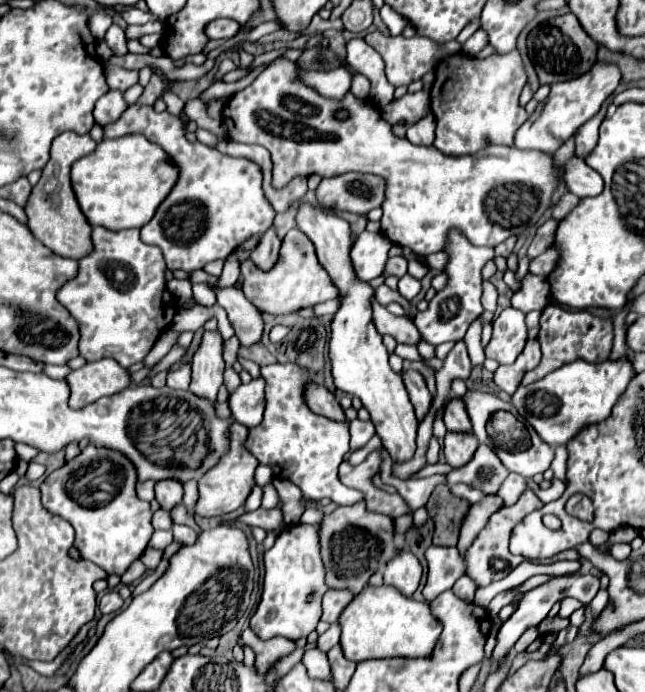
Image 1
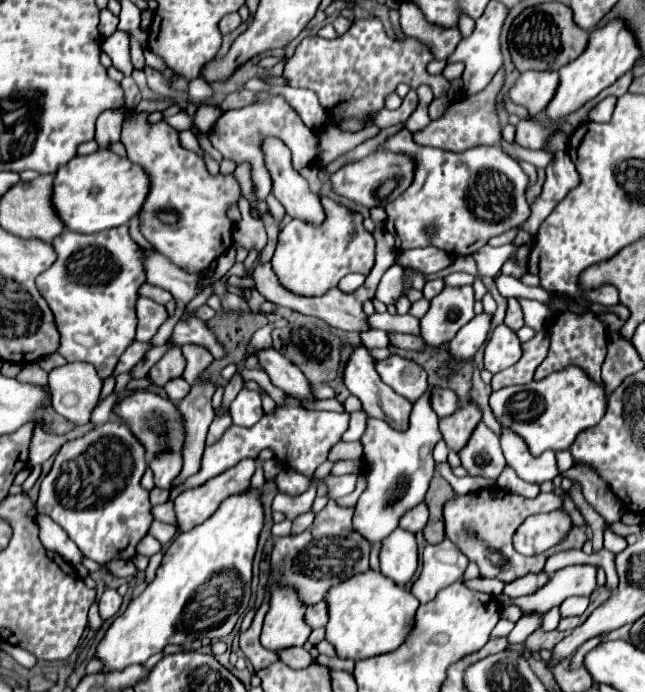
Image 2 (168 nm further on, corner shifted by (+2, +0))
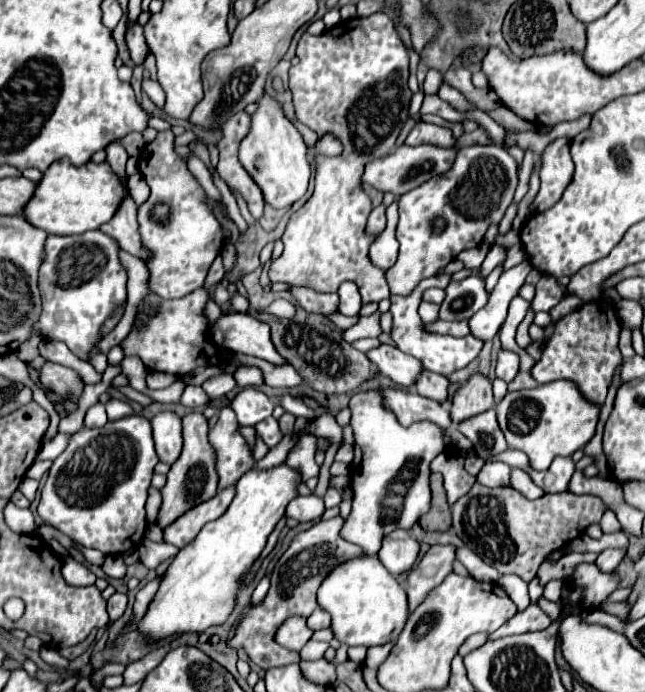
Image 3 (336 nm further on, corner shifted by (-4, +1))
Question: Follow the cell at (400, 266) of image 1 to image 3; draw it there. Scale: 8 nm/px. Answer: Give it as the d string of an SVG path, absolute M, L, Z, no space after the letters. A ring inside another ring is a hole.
M290 287L288 295L292 295L292 299L308 313L318 313L324 317L336 313L340 305L338 293L318 293L308 287Z

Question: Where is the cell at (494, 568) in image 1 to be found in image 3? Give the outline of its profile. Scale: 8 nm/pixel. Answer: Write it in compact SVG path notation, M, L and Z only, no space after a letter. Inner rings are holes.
M474 487L452 505L452 531L460 541L480 555L500 575L518 575L532 581L538 567L554 553L564 549L572 539L580 537L592 523L600 523L606 505L596 495L556 493L536 501L526 499L512 487Z

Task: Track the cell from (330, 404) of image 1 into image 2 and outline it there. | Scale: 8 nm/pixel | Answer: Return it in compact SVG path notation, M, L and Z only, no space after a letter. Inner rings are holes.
M262 348L254 354L262 366L262 370L270 376L272 384L282 388L288 396L296 398L314 398L310 394L308 380L304 374L300 374L300 368L294 366L290 360L286 360L282 354L278 354L274 348Z

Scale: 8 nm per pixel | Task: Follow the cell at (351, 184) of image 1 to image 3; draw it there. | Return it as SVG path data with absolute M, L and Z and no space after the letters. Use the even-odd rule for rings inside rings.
M400 145L392 153L388 153L386 157L370 161L364 169L362 183L368 183L370 187L374 187L382 193L392 193L394 197L400 197L400 195L416 189L424 181L448 171L452 167L454 155L456 155L456 149L440 149L434 145L418 145L418 147Z

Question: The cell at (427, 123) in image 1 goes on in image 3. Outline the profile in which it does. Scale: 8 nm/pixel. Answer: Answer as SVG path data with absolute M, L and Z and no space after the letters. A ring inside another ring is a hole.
M430 69L430 71L426 73L424 83L422 83L424 95L436 95L442 83L444 83L444 75L442 75L438 69Z

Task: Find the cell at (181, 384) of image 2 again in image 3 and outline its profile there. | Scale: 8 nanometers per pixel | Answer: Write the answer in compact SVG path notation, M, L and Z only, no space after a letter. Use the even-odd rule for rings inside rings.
M188 385L186 389L184 389L184 393L182 393L182 397L180 397L180 403L184 405L184 407L200 407L200 405L206 405L210 401L210 397L204 393L204 389L202 387L192 387L192 385Z

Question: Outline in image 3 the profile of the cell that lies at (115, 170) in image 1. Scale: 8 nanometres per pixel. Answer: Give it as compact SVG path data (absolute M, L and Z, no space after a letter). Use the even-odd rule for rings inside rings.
M56 161L40 179L34 197L24 209L24 217L50 235L80 235L92 229L100 229L106 221L114 217L118 205L126 199L128 189L110 165L88 161L82 167L70 165L70 161Z

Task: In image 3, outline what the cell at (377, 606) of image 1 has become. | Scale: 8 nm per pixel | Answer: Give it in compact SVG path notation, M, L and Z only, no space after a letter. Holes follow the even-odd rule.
M368 555L338 565L318 589L318 605L332 615L334 637L344 645L356 647L394 643L410 615L406 591L384 569L378 557Z

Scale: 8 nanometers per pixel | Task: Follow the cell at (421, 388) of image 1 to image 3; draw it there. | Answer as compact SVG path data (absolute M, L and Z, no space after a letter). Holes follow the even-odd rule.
M380 345L378 349L372 349L368 353L368 359L378 367L378 371L386 377L390 377L400 387L414 387L418 375L422 373L422 363L402 351L398 351L394 345Z

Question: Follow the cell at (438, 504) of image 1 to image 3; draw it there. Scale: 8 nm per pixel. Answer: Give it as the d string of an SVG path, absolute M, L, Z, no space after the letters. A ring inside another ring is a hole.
M430 475L430 489L432 489L432 507L430 511L420 517L420 525L424 531L450 531L450 505L446 499L446 489L442 485L442 475Z

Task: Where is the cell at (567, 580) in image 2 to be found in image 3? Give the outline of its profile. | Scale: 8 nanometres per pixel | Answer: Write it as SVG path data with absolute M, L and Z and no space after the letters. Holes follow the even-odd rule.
M606 549L606 551L602 551L602 553L598 555L596 565L598 565L598 569L600 569L602 573L612 573L612 571L618 567L618 563L622 561L624 555L626 555L626 553L622 553L620 549Z

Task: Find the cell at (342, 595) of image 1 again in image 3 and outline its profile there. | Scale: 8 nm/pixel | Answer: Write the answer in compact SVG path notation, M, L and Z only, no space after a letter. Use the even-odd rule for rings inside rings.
M316 609L310 617L308 617L308 627L312 629L312 631L316 631L316 629L324 629L324 627L330 627L330 615L324 611L324 609Z

